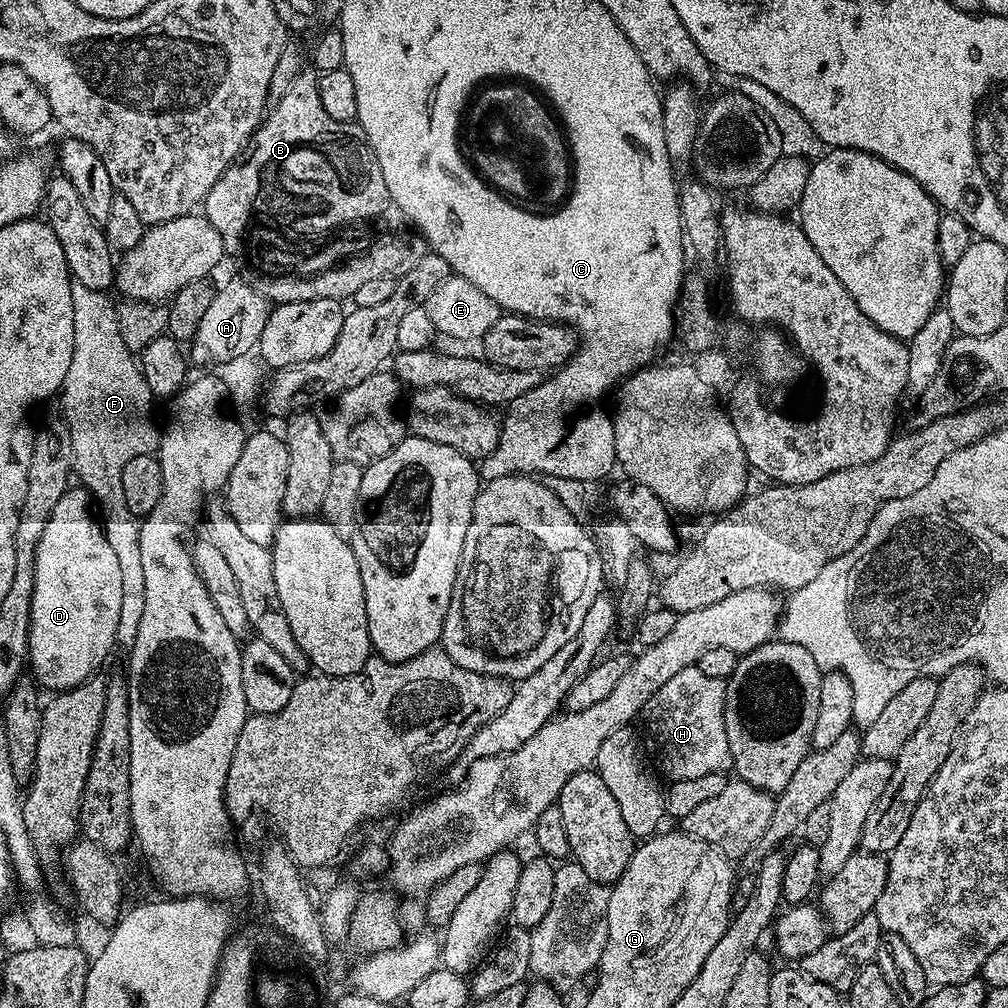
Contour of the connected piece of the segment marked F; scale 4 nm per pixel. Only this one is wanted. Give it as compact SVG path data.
M73 283L74 358L70 358L70 370L66 370L58 401L64 407L62 419L70 434L70 458L75 479L91 492L103 520L104 536L114 549L114 554L118 554L118 567L122 574L122 614L118 614L116 643L130 646L138 634L138 622L142 622L142 609L146 607L146 582L142 575L142 550L138 550L140 520L130 514L126 498L122 498L122 470L126 467L126 462L133 458L153 455L160 447L162 432L158 424L156 428L152 421L152 391L150 386L146 386L146 378L140 372L137 357L126 346L126 342L122 342L117 305L112 304L108 295L107 291L90 290L86 286Z

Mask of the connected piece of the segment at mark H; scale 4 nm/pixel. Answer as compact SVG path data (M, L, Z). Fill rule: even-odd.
M693 666L686 670L678 670L678 674L674 674L674 678L670 678L661 688L654 690L652 697L646 702L642 713L642 721L644 720L642 736L654 760L654 755L656 755L655 763L658 768L658 763L660 763L659 771L665 777L668 775L669 781L702 778L702 774L714 774L715 772L727 773L732 768L730 742L726 742L724 686L725 681L710 678L710 674L702 674L700 667Z

